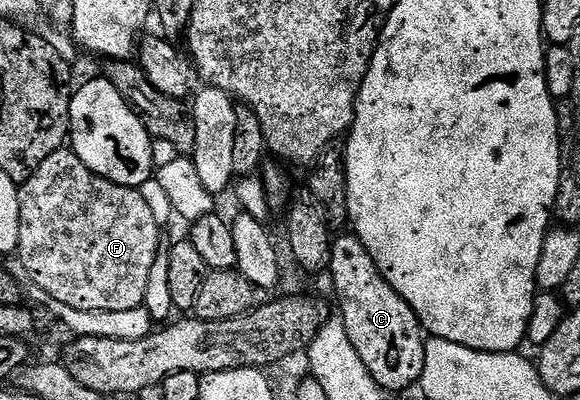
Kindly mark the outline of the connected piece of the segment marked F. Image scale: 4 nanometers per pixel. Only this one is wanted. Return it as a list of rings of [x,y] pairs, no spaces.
[[[65,147],[54,151],[34,175],[30,175],[28,181],[19,186],[20,209],[21,209],[21,231],[18,233],[18,245],[16,253],[22,266],[29,273],[29,282],[37,284],[42,291],[46,291],[50,298],[58,300],[59,303],[66,303],[67,306],[78,308],[79,311],[129,311],[130,308],[143,306],[146,299],[146,282],[150,279],[150,271],[154,268],[154,259],[162,252],[160,245],[160,233],[162,226],[154,223],[154,215],[150,212],[150,206],[142,199],[139,189],[131,189],[118,183],[110,183],[110,179],[102,179],[78,155],[72,152],[71,148]]]

